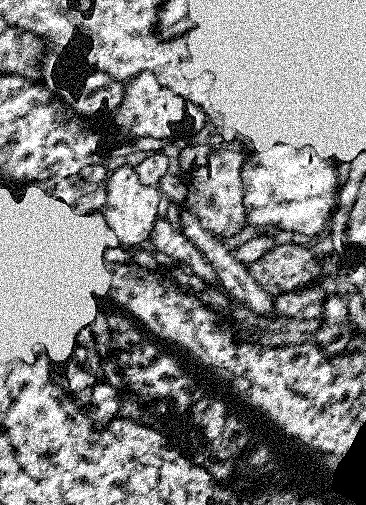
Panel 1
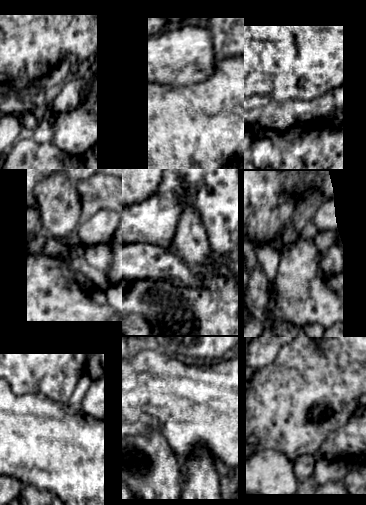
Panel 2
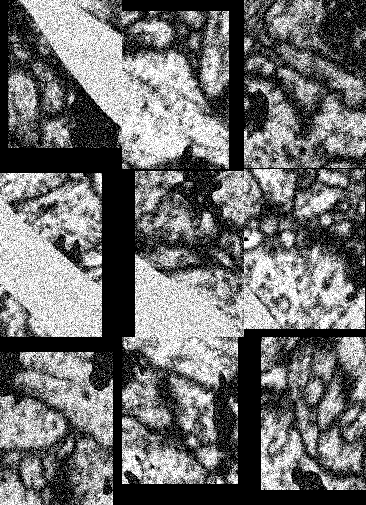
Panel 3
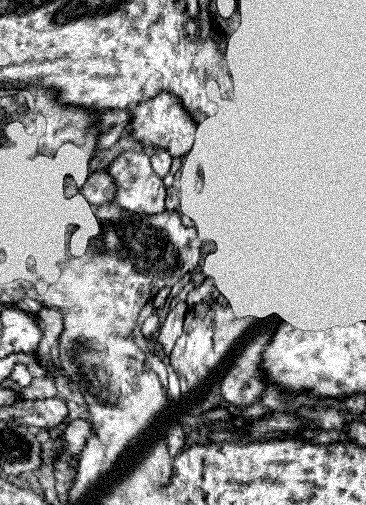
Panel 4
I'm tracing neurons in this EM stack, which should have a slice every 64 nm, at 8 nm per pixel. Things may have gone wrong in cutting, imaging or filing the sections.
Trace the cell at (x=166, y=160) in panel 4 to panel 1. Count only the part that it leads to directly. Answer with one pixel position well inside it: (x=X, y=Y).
(x=153, y=168)

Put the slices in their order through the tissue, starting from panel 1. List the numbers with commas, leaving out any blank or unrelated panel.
1, 3, 2, 4

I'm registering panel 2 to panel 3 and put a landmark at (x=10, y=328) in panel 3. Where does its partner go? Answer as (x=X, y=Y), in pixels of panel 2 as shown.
(x=253, y=333)

